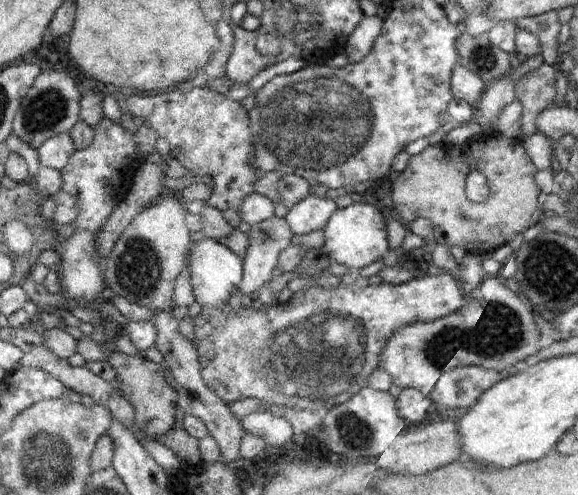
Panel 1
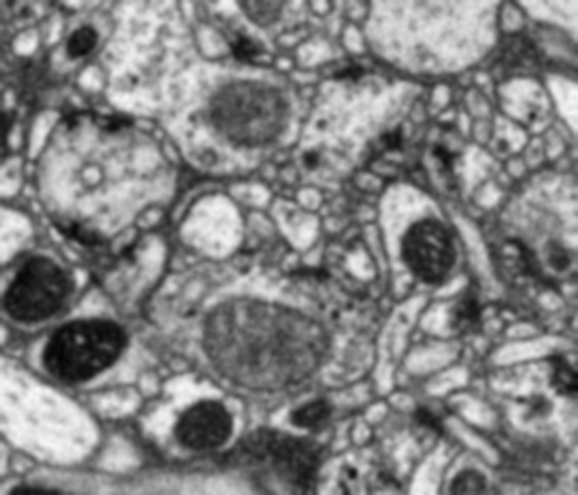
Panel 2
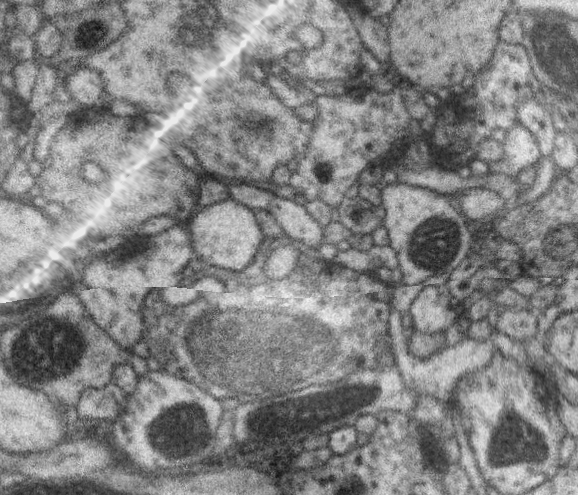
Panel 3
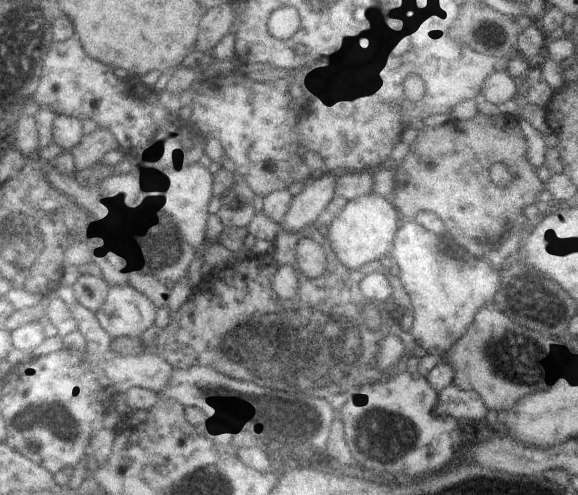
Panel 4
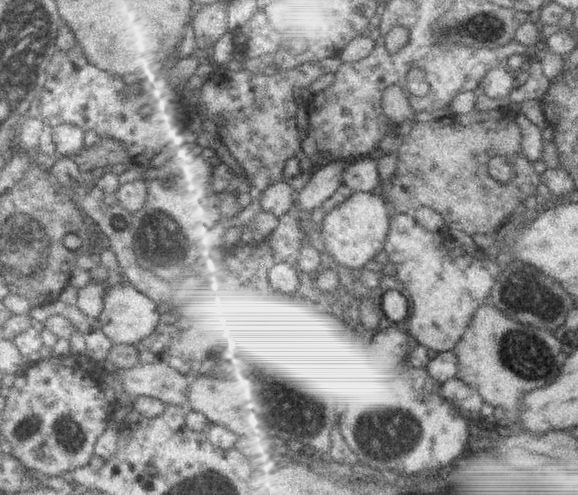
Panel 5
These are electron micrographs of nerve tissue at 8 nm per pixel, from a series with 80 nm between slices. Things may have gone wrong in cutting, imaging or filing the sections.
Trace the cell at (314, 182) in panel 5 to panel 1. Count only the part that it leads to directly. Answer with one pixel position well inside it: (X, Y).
(267, 240)

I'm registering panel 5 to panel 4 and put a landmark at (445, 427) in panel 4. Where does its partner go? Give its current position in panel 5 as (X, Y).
(443, 421)

